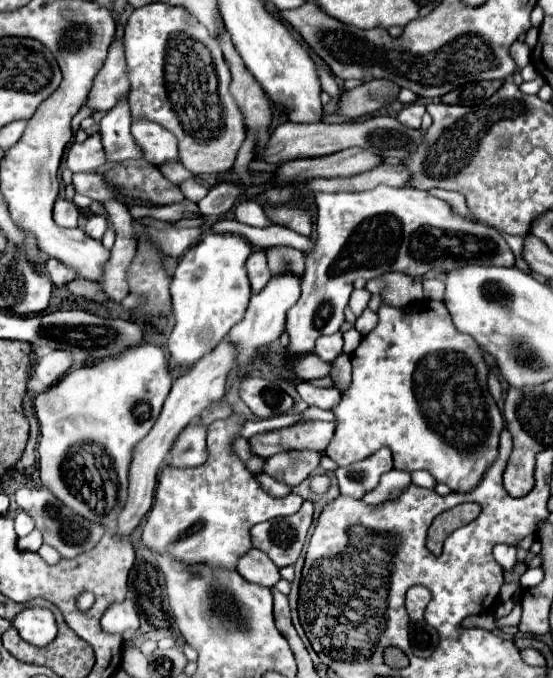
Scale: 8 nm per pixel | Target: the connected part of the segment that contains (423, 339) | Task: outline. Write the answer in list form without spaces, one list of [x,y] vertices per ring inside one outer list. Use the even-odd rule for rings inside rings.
[[[424,299],[424,301],[418,301],[416,305],[406,305],[406,307],[400,307],[400,309],[383,303],[377,314],[379,317],[378,325],[368,335],[362,337],[358,349],[352,353],[352,383],[342,393],[340,403],[332,409],[332,413],[336,417],[336,421],[334,421],[336,431],[334,431],[334,437],[332,437],[330,445],[326,447],[328,457],[332,461],[336,461],[338,467],[348,467],[348,465],[352,465],[360,459],[366,459],[376,449],[388,447],[392,451],[392,457],[394,457],[394,467],[400,469],[400,471],[420,471],[420,469],[424,469],[436,479],[436,483],[444,483],[452,491],[472,491],[472,489],[476,489],[478,483],[482,481],[484,473],[488,471],[488,467],[498,457],[498,435],[504,429],[504,417],[502,417],[496,401],[492,399],[492,395],[488,391],[490,367],[486,365],[480,347],[474,343],[474,339],[470,335],[464,335],[454,327],[452,317],[448,315],[448,309],[444,307],[442,301]]]

